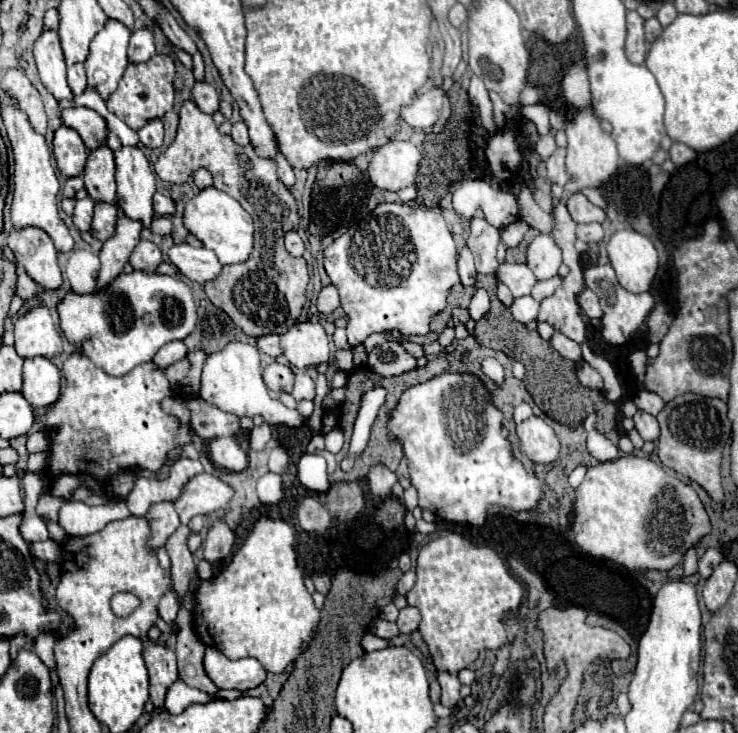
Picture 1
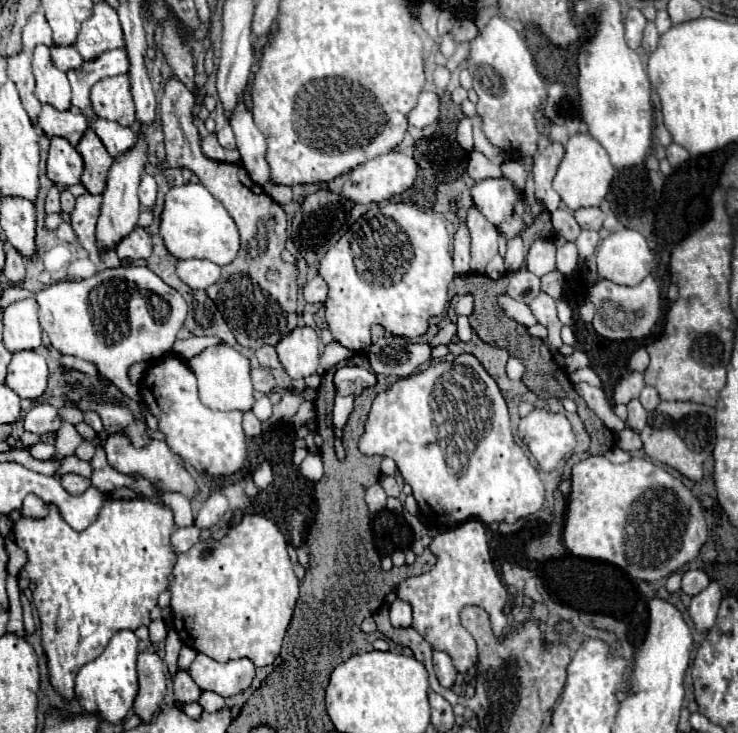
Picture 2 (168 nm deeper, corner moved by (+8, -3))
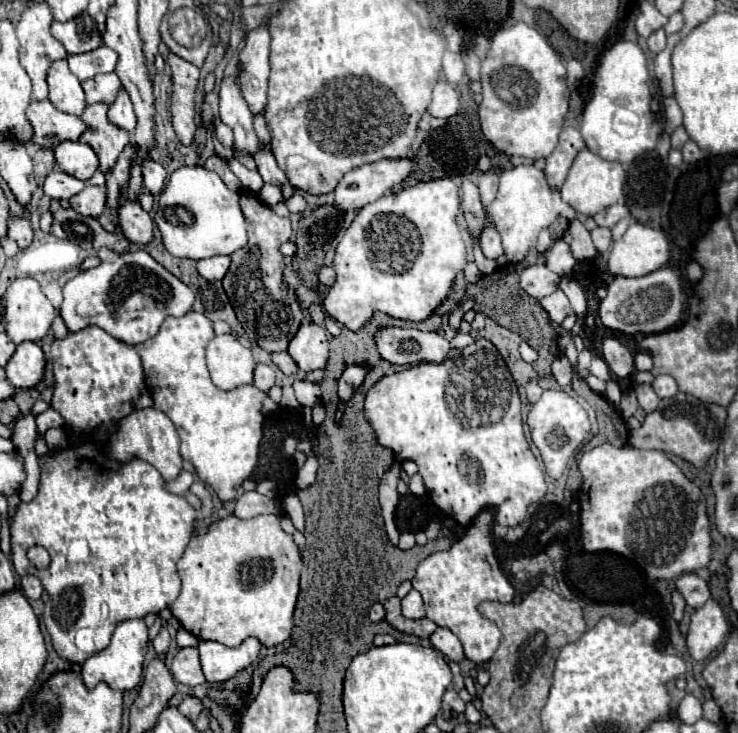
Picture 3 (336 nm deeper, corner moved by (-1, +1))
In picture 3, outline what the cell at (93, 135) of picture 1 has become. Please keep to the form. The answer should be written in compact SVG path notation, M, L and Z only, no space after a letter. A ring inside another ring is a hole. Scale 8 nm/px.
M48 99L32 101L26 109L26 119L34 129L30 141L40 149L56 149L64 141L78 141L86 131L86 123L80 117L58 111Z

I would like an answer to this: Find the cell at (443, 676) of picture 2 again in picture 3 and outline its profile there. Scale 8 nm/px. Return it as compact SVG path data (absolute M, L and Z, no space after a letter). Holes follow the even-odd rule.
M436 627L436 631L430 635L430 645L452 661L462 661L464 659L460 639L446 627Z

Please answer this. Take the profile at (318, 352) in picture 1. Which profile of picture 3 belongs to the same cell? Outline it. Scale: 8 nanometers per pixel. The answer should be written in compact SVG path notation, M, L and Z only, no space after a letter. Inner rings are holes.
M314 323L302 325L288 347L290 357L296 361L300 371L324 369L328 361L328 337L326 329Z

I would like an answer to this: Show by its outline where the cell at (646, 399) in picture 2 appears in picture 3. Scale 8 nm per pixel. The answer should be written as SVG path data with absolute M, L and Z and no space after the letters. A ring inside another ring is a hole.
M658 375L654 379L652 387L654 387L654 391L656 391L656 395L660 399L666 399L666 397L672 397L672 395L678 393L678 385L676 385L676 381L670 375Z

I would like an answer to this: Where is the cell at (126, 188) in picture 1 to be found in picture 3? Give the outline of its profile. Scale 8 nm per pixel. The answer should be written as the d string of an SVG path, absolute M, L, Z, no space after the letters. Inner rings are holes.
M124 87L118 91L116 101L110 105L108 119L110 119L112 123L118 123L118 127L126 129L128 133L132 133L132 131L136 129L136 115L134 115L134 107L132 107L130 95L128 95L128 91L126 91Z

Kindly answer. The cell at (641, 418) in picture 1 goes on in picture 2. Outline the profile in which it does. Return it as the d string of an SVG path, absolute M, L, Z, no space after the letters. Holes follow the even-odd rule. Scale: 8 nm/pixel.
M631 399L629 405L627 405L627 409L629 409L629 419L627 419L629 427L631 427L635 433L641 433L643 427L647 425L647 411L645 411L643 405L639 403L639 399Z

